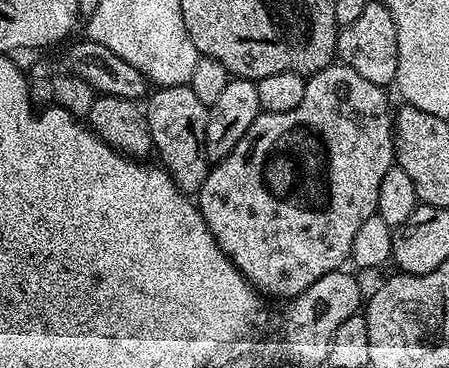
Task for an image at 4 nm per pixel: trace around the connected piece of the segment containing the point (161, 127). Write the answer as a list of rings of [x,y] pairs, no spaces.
[[[186,84],[161,86],[151,91],[146,102],[146,113],[152,149],[157,155],[160,153],[159,165],[167,170],[179,190],[199,191],[210,169],[210,159],[206,152],[208,107],[202,104],[202,100],[198,100],[198,96],[194,96]]]

